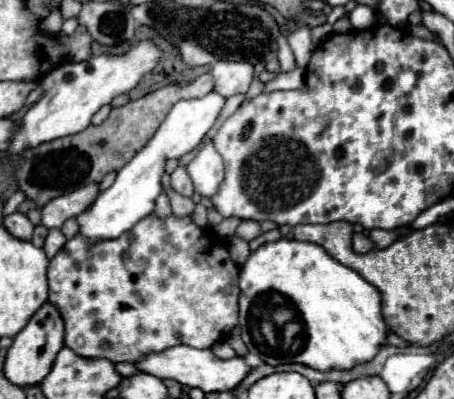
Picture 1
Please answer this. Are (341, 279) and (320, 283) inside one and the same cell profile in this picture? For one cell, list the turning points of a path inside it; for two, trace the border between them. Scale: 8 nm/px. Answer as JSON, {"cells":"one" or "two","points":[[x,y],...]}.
{"cells":"one","points":[[331,282]]}

